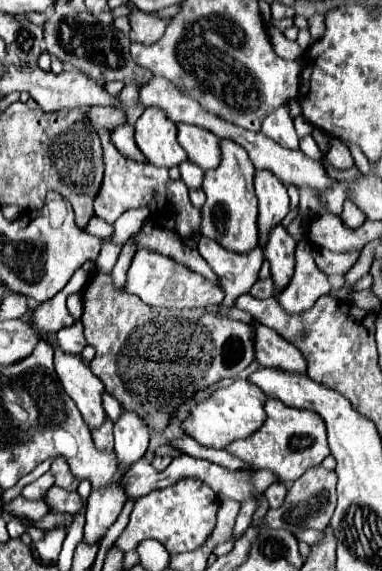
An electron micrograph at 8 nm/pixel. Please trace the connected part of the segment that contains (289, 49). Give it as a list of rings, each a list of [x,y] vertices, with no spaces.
[[[269,27],[269,35],[271,35],[271,43],[273,43],[273,49],[279,57],[283,59],[289,59],[289,61],[297,61],[303,57],[303,49],[297,45],[297,41],[289,41],[283,37],[283,33],[275,27]]]

